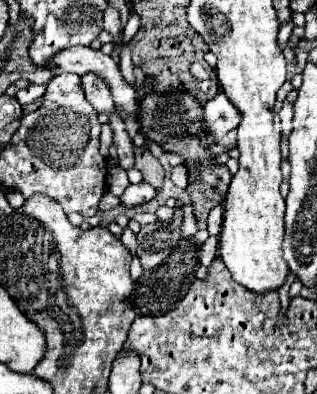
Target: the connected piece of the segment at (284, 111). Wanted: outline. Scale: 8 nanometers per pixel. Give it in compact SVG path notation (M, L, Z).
M284 103L278 114L281 118L281 127L283 127L282 137L288 137L292 131L293 105Z

